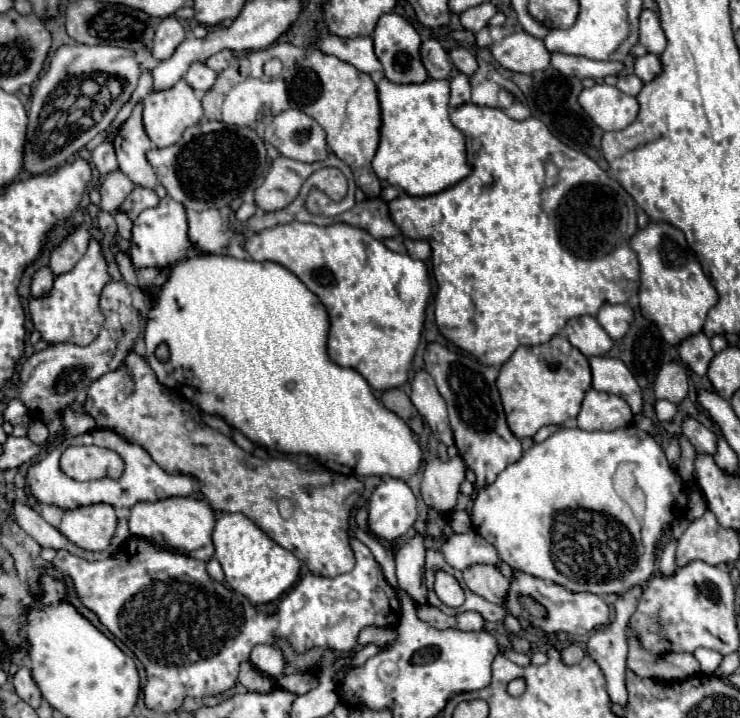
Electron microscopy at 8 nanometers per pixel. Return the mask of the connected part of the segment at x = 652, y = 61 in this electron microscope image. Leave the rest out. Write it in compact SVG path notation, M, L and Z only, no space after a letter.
M642 55L642 57L636 57L636 63L634 63L634 73L644 81L652 81L658 73L660 73L662 65L660 65L660 57L658 55Z

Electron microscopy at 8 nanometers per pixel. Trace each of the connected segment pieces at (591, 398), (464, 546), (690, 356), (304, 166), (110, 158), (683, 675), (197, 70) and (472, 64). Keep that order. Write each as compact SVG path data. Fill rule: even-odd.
M590 389L578 413L578 427L586 431L612 431L632 421L634 413L618 395Z
M476 531L450 535L442 543L442 555L454 569L466 569L472 563L498 563L498 553L484 537Z
M696 333L696 335L686 337L678 345L678 353L680 353L682 361L700 377L706 375L708 363L714 357L714 351L710 347L710 339L704 333Z
M332 153L324 161L318 161L318 163L300 163L300 161L282 157L282 155L278 159L274 159L264 183L258 189L258 195L262 195L262 203L258 203L258 205L266 207L264 211L278 211L278 207L284 209L288 203L292 203L292 199L296 199L302 183L314 171L318 171L322 167L336 167L348 179L348 195L342 201L342 211L348 211L354 205L354 189L356 189L354 177L352 177L352 171ZM278 201L280 201L280 205L278 205Z
M104 141L104 143L100 143L100 145L92 151L92 165L94 165L102 175L106 175L108 171L118 169L112 143L106 143L106 141Z
M632 631L628 635L628 669L632 669L640 677L652 679L668 679L668 681L684 681L692 675L700 673L700 663L690 653L666 653L662 657L654 657L650 651L640 647L638 637Z
M192 63L192 67L188 69L188 73L184 75L184 79L188 81L188 85L198 93L206 93L214 81L216 81L216 73L206 65L206 63Z
M454 47L450 51L450 59L456 65L456 69L462 71L464 75L468 75L468 77L472 77L476 73L476 69L478 69L478 61L476 61L474 53L470 53L464 47Z

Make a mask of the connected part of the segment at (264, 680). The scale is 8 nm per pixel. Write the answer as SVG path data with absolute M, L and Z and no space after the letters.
M242 663L240 665L240 677L238 677L238 681L248 691L258 691L258 693L268 693L274 687L274 681L268 679L266 675L262 675L260 671L256 671L256 667L252 667L250 663Z

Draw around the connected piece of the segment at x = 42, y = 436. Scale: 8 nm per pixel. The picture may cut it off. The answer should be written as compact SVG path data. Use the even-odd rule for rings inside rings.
M34 419L34 421L30 423L30 427L28 427L28 437L30 437L36 445L44 445L44 443L48 441L48 427L46 427L42 421Z

